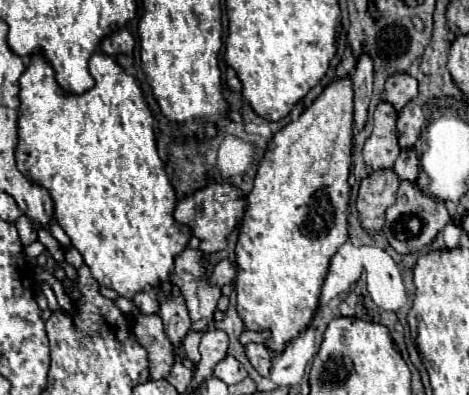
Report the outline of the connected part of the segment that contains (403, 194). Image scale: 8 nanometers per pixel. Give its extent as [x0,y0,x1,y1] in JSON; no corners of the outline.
[385,180,449,254]

